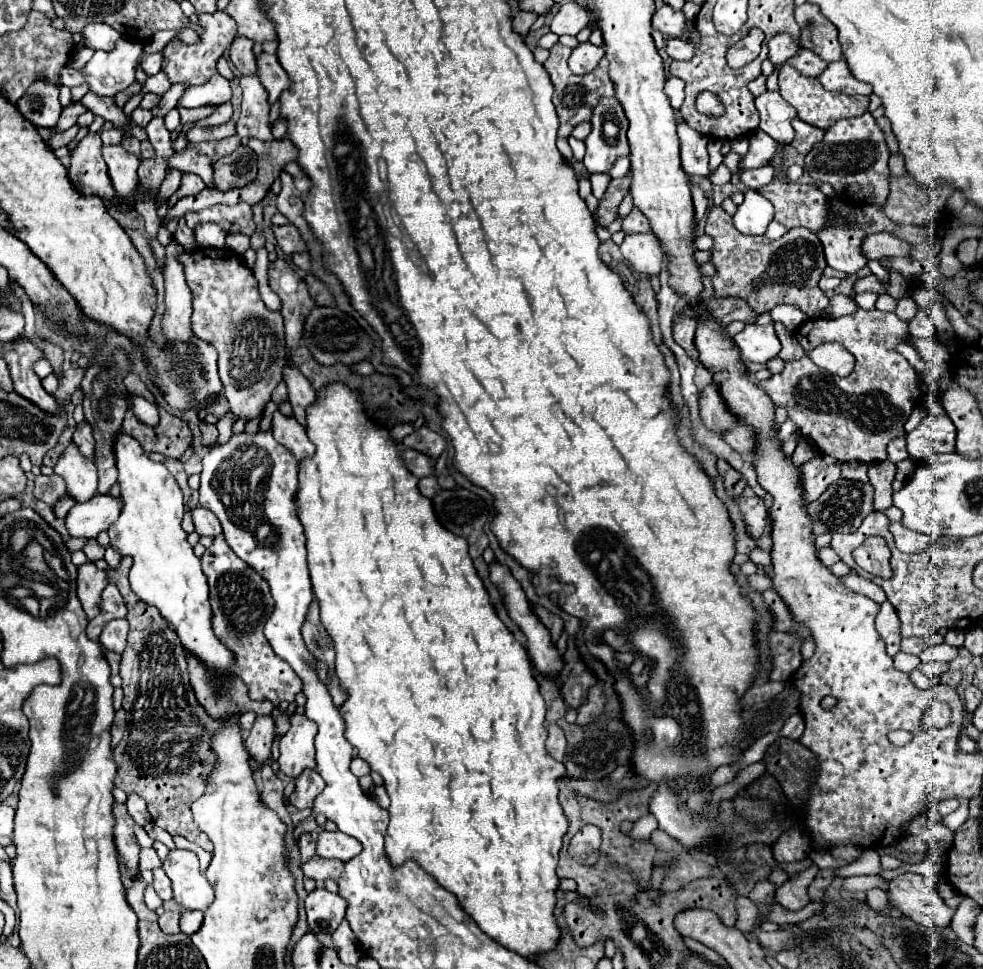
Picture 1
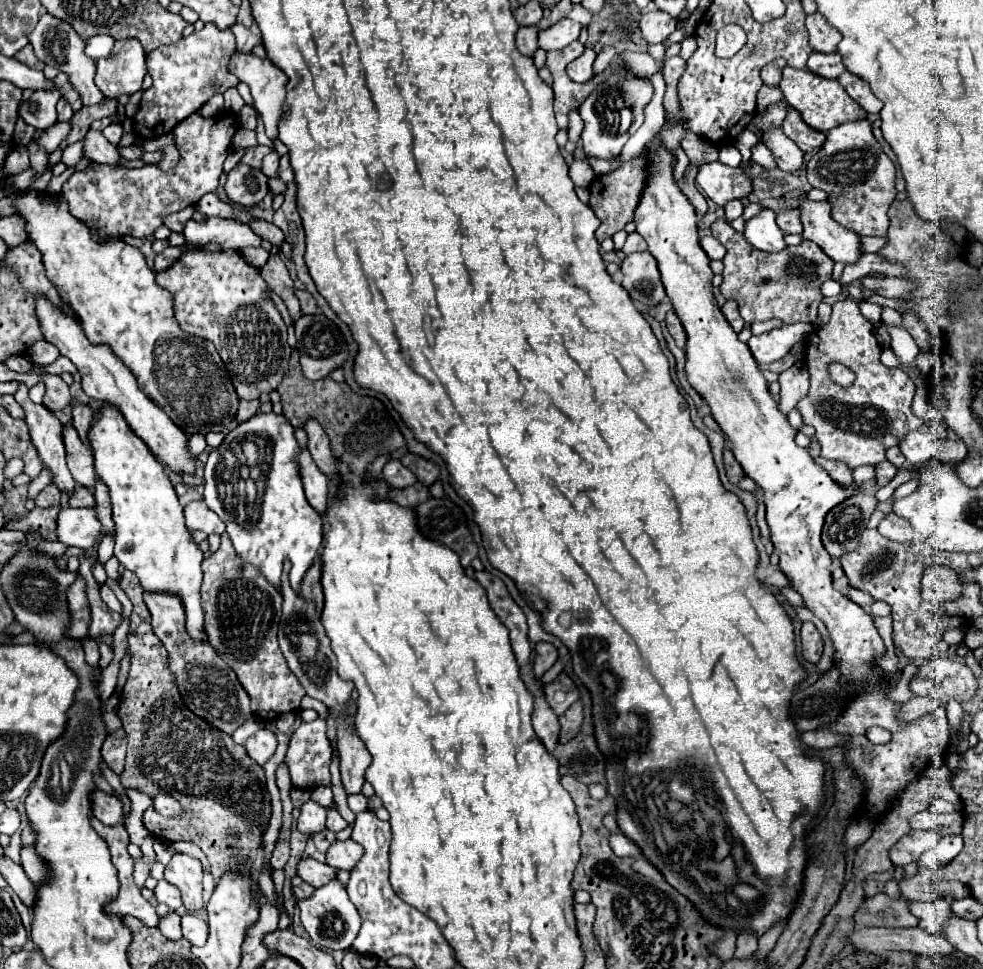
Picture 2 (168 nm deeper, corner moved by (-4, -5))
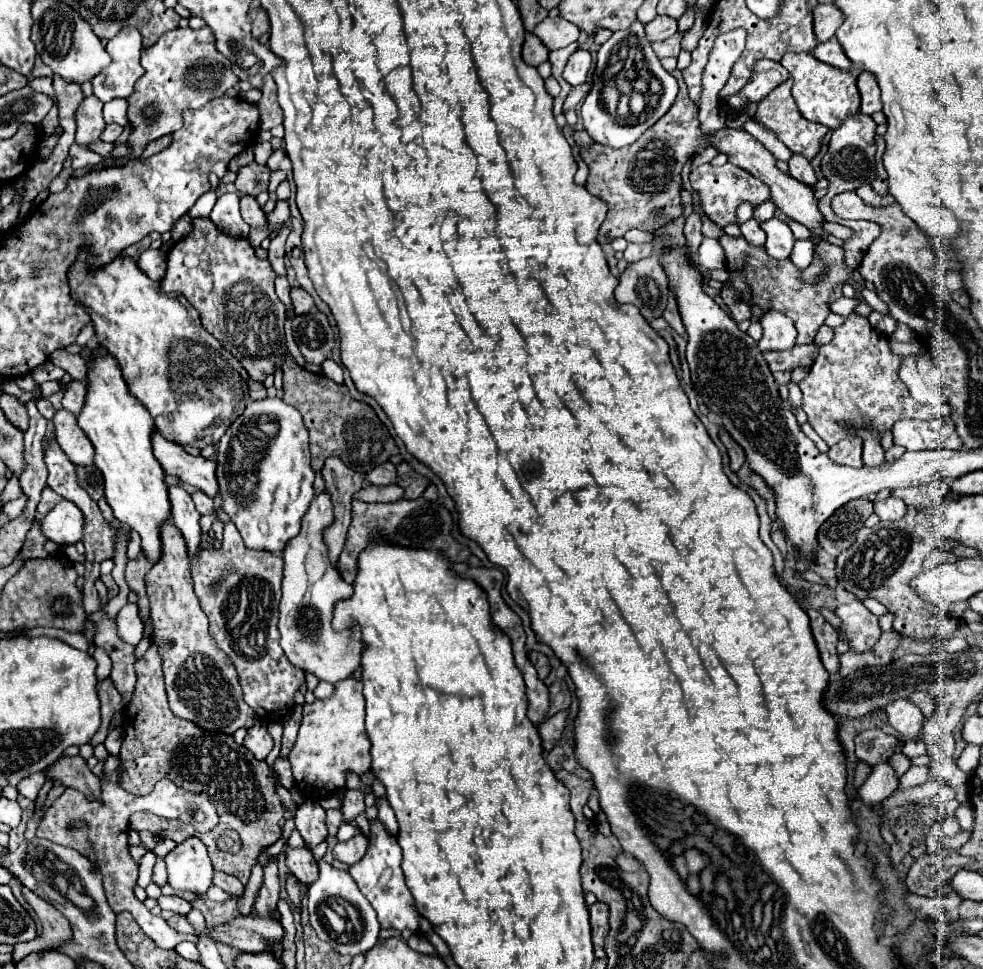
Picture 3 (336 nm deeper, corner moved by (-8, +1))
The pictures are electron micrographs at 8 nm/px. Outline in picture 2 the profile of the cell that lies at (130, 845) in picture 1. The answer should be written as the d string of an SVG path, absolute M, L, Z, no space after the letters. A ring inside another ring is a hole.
M94 788L94 792L90 794L90 802L92 802L92 816L98 818L100 822L114 826L122 820L122 802L118 798Z

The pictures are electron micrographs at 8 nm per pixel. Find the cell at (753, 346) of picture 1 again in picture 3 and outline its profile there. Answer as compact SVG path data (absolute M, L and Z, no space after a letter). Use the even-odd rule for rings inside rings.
M768 312L762 316L760 324L762 324L762 338L758 342L758 348L762 352L794 348L796 328L788 316L780 312Z

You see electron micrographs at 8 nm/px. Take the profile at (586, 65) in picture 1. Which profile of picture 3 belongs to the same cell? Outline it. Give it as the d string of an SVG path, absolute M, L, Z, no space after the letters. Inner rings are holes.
M576 50L568 64L566 64L566 70L564 70L564 80L572 86L578 86L582 82L586 82L586 74L592 66L592 56L588 50Z

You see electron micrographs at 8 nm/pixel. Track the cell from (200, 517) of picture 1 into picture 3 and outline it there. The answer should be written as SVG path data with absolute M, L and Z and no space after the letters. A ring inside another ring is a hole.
M196 492L196 494L192 494L192 500L194 500L196 510L200 514L214 514L214 502L212 502L212 498L208 494Z

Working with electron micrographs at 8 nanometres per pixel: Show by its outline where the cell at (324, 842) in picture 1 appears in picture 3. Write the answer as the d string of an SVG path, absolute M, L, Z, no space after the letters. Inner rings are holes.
M354 836L346 842L338 842L334 846L334 858L352 866L358 860L362 860L362 856L366 854L366 838L364 836Z

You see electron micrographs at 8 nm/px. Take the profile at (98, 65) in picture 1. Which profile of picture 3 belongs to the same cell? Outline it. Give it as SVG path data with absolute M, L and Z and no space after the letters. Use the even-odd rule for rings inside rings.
M124 28L106 44L106 52L112 56L112 64L94 78L94 96L102 102L128 98L144 72L140 66L142 36L138 28Z

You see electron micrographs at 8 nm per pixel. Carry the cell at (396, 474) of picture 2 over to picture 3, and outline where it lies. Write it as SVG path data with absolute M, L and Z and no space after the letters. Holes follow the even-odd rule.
M390 460L384 462L384 464L380 464L378 468L374 468L374 470L368 474L368 482L378 484L378 486L386 486L386 484L394 484L394 482L398 482L396 466L394 466Z

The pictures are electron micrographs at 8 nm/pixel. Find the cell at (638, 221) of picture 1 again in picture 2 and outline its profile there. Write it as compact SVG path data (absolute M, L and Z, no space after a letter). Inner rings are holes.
M638 232L630 234L628 240L626 240L626 244L624 244L624 248L622 248L622 252L626 256L628 254L634 254L634 252L644 252L644 250L646 250L646 242L644 242L644 238Z

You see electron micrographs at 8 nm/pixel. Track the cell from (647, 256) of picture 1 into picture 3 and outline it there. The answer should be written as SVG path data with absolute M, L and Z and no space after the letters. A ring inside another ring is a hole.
M658 254L626 266L614 292L620 304L634 304L646 320L662 316L668 300L668 278L658 262Z

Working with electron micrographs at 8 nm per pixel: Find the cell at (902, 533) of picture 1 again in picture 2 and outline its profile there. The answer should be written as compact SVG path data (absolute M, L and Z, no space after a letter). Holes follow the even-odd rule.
M890 512L882 518L882 522L878 524L878 532L882 532L886 538L890 538L894 542L912 542L910 524L904 518L896 516L894 512Z

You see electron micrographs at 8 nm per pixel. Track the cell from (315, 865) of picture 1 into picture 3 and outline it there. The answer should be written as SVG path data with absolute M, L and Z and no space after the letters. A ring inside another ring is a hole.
M308 848L286 850L286 866L306 886L310 886L320 876L318 864L316 864L316 860Z

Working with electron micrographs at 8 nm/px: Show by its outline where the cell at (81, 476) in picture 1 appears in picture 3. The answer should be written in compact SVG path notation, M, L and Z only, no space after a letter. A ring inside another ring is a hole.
M58 410L52 418L54 434L60 448L66 452L72 464L76 466L92 466L94 464L94 448L90 438L78 428L76 416L68 410Z

